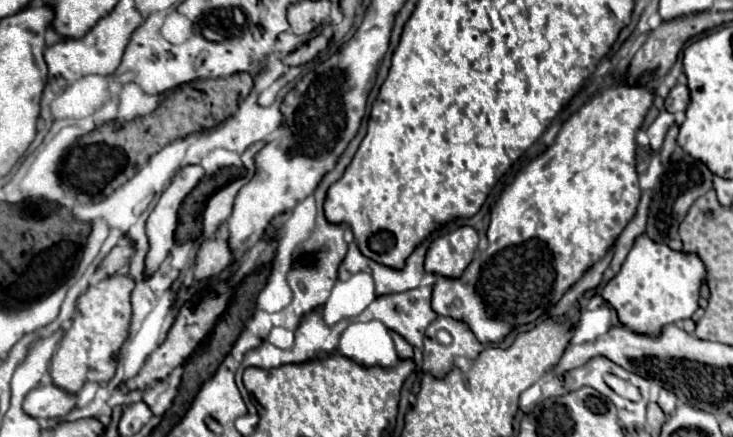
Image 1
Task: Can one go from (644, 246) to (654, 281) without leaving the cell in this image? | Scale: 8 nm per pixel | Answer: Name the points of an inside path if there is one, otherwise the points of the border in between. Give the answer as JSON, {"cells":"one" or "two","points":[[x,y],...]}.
{"cells":"one","points":[[656,278]]}

